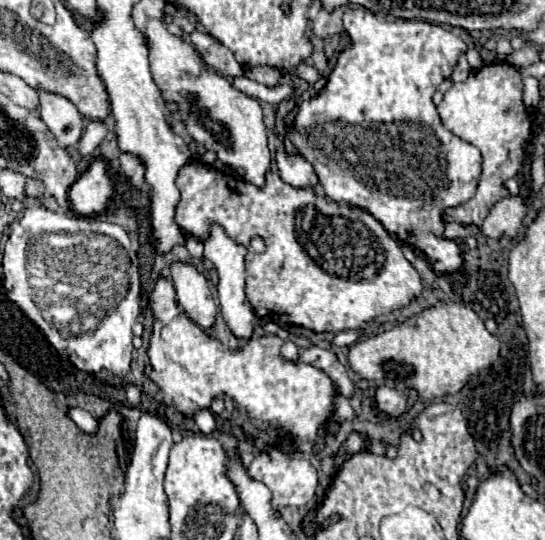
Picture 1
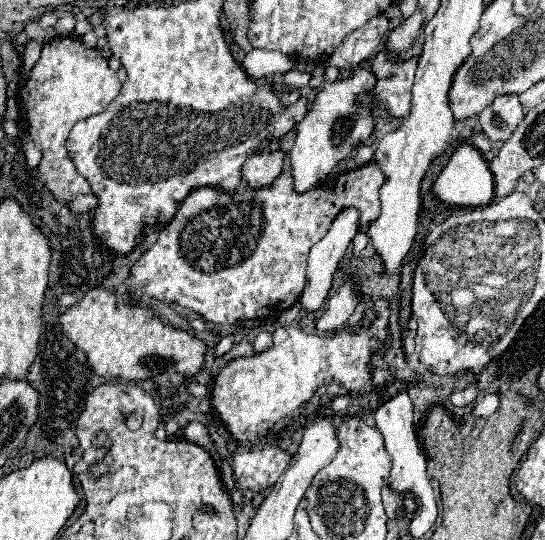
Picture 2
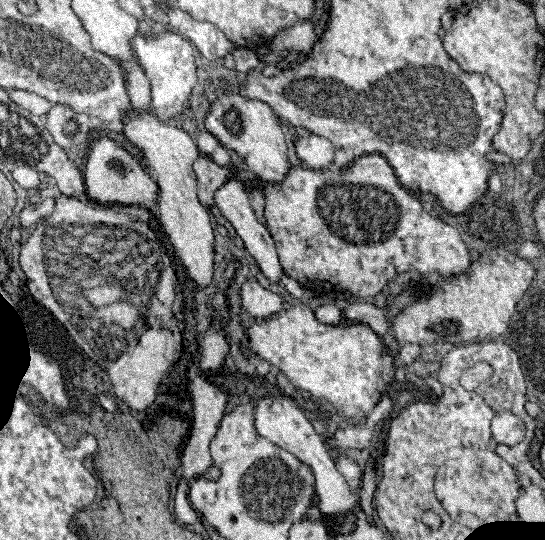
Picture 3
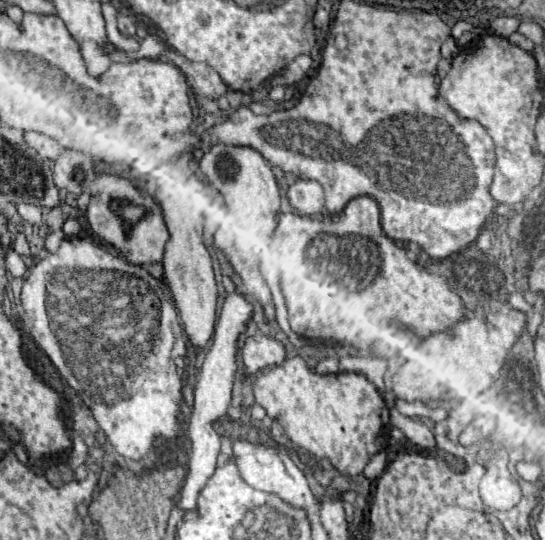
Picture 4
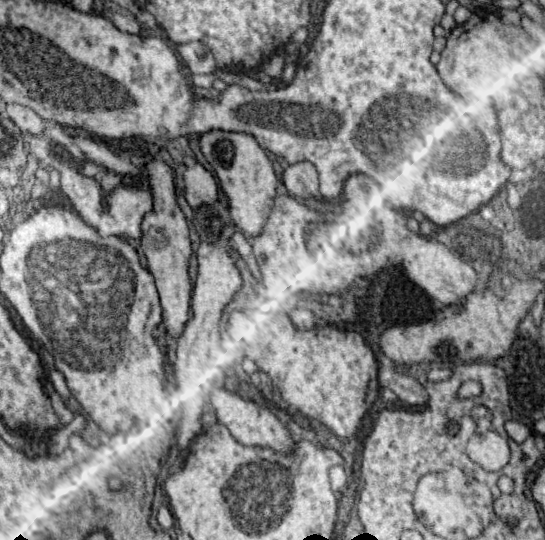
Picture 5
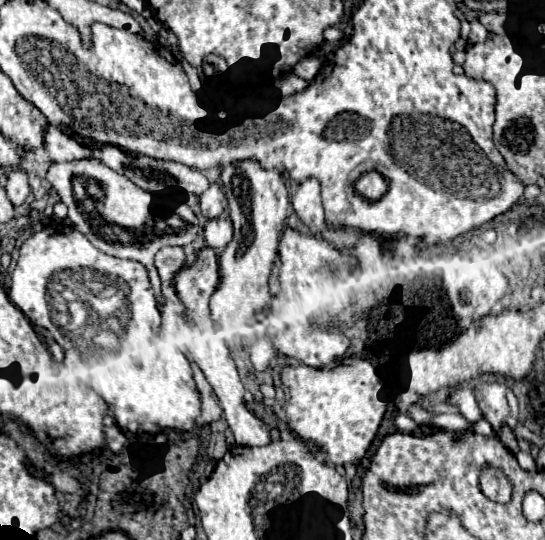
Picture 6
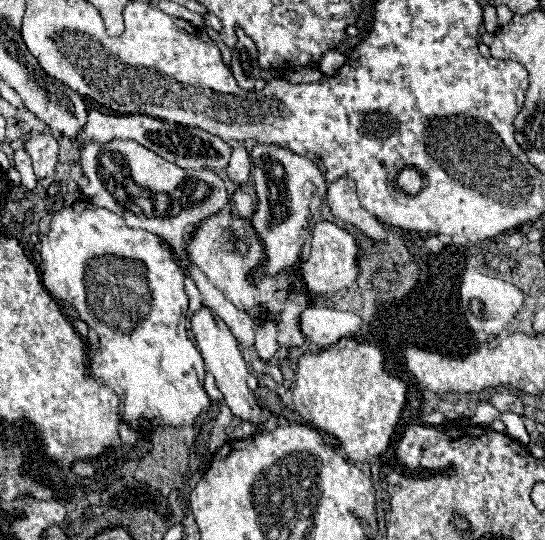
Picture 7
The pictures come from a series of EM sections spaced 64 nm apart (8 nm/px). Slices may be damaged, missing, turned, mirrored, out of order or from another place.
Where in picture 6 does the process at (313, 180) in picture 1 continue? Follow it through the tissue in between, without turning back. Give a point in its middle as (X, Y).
(307, 200)

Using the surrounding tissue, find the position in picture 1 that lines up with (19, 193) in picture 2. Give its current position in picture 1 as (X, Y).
(535, 222)

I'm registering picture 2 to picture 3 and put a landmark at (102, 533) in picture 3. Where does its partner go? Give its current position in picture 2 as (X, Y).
(510, 532)

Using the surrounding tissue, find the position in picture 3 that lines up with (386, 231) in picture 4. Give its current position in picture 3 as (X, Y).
(399, 185)

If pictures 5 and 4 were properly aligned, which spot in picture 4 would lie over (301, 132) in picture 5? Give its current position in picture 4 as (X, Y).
(308, 153)

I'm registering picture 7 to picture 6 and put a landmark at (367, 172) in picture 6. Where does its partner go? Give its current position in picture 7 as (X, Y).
(401, 171)

